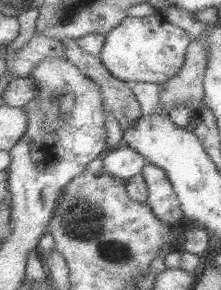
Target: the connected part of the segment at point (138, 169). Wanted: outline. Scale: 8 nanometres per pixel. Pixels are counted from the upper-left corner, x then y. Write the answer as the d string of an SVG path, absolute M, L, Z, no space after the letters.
M126 145L112 151L105 160L105 169L108 174L115 177L122 177L126 181L132 177L143 173L148 162L142 153Z

